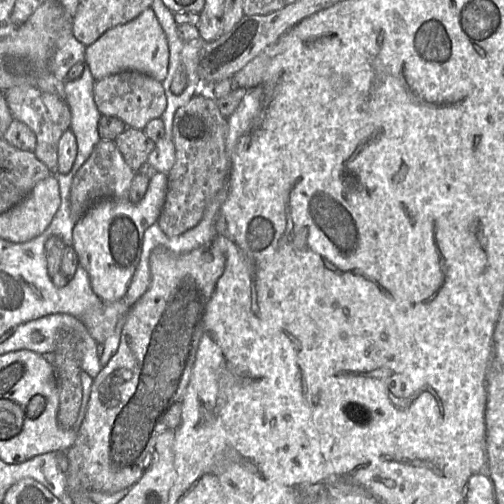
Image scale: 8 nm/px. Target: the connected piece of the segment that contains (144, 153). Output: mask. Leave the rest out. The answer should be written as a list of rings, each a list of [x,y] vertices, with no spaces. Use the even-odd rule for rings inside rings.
[[[126,128],[114,142],[126,164],[135,173],[139,173],[141,166],[155,148],[155,142],[143,130],[135,128]]]

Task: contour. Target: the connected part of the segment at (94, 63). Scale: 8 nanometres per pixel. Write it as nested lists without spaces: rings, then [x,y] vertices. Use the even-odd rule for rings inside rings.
[[[149,7],[133,20],[109,29],[87,46],[84,60],[95,80],[123,71],[135,70],[163,82],[169,67],[169,45],[155,12]]]

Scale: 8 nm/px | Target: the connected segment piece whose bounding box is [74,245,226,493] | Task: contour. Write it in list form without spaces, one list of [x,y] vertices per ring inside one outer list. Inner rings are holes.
[[[213,245],[185,254],[176,254],[163,246],[151,252],[150,285],[125,316],[117,352],[93,380],[86,415],[74,443],[80,448],[85,472],[94,489],[114,493],[130,488],[153,463],[156,438],[166,430],[163,418],[173,404],[183,399],[189,384],[204,331],[206,308],[225,270],[225,263],[223,252]]]

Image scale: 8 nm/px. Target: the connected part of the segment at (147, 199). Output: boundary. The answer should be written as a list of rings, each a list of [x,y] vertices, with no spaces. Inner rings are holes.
[[[157,172],[151,179],[147,191],[142,200],[132,203],[128,198],[107,198],[96,202],[79,219],[76,220],[72,231],[73,248],[75,249],[79,264],[89,275],[93,292],[104,302],[113,303],[123,299],[129,284],[139,264],[144,232],[158,221],[164,206],[167,192],[168,175]]]

